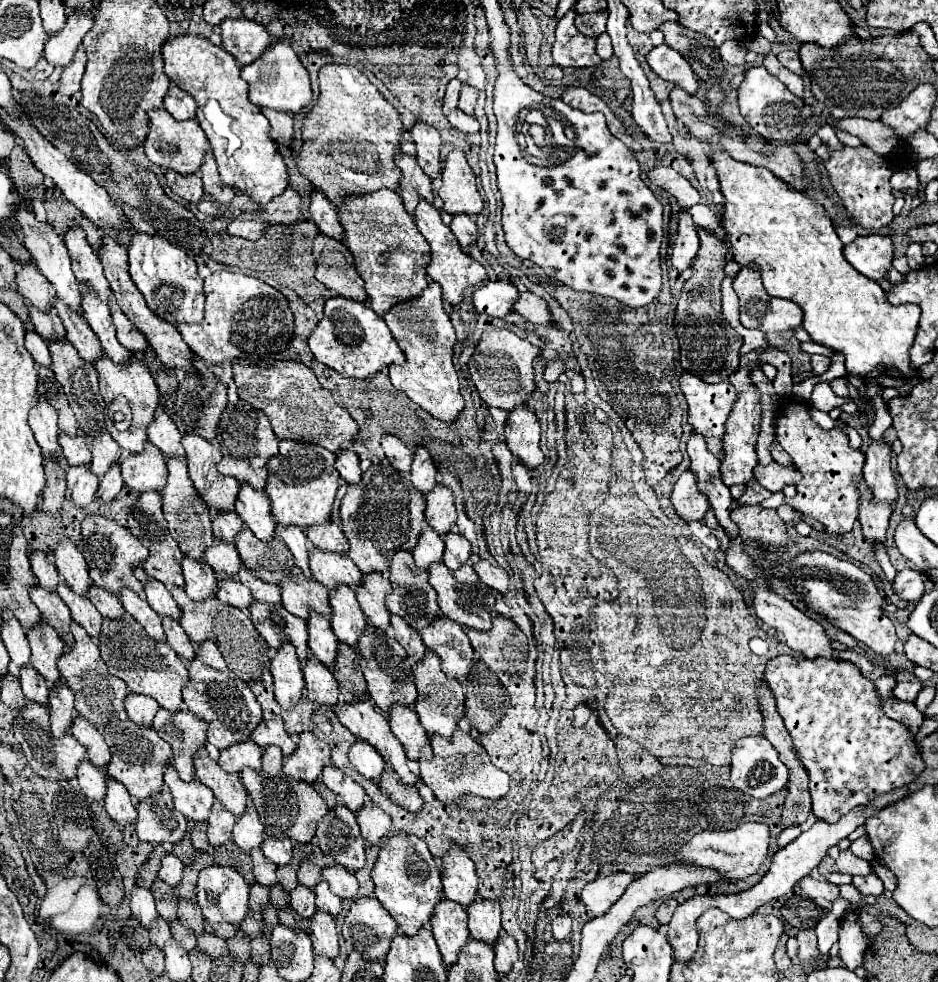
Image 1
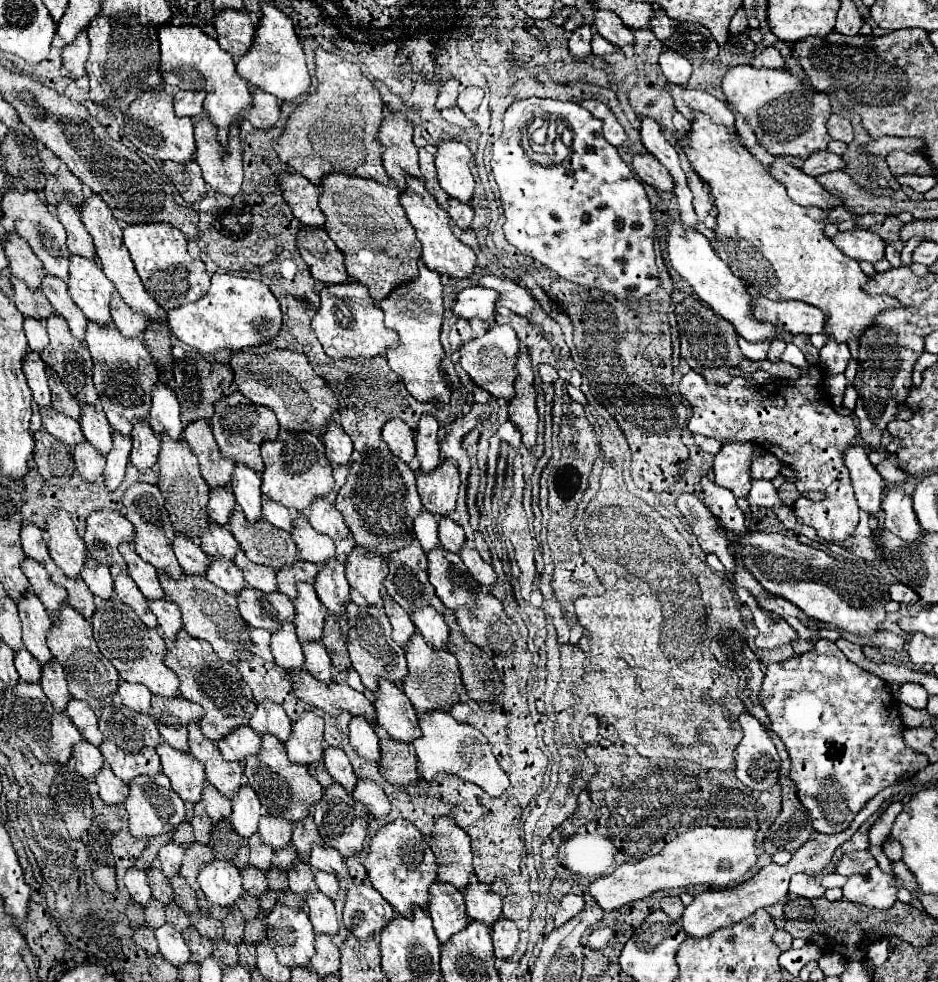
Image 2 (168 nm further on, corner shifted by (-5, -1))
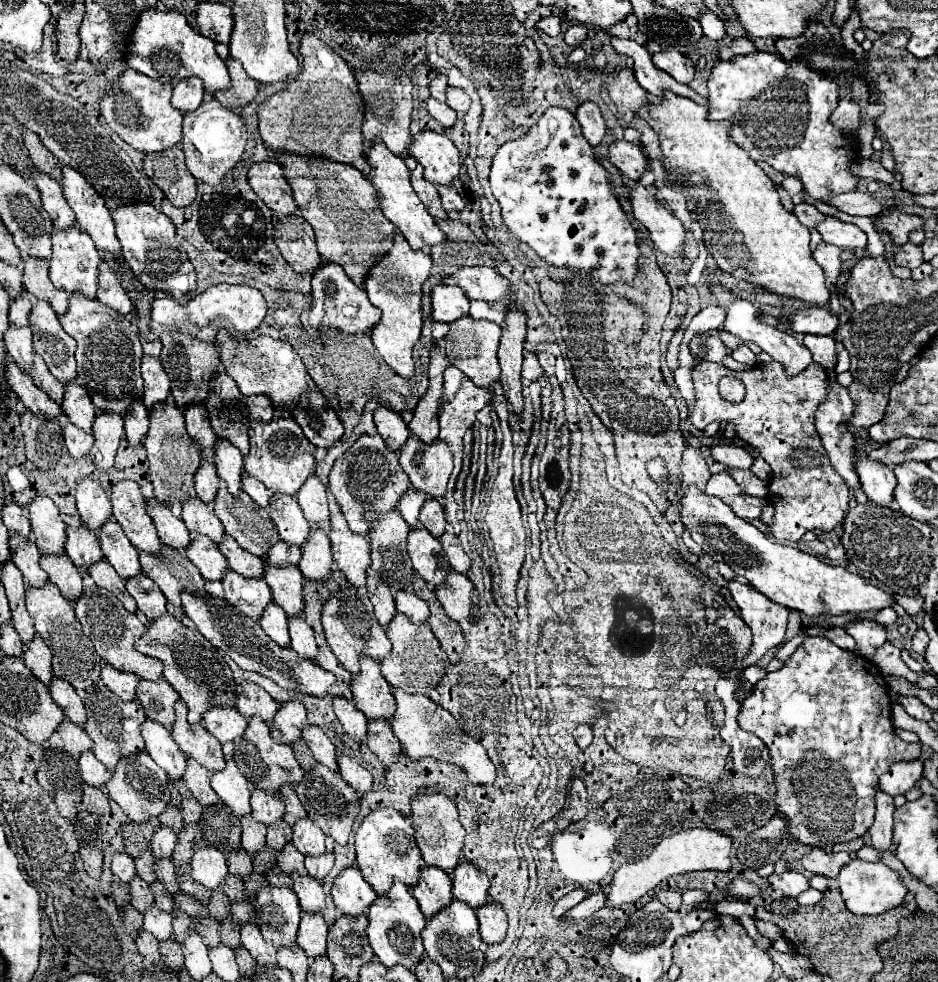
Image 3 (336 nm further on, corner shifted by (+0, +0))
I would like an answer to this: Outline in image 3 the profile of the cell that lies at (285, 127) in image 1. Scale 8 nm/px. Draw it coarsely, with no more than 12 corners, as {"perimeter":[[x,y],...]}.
{"perimeter":[[226,57],[232,85],[214,97],[228,109],[256,97],[258,85],[236,59]]}

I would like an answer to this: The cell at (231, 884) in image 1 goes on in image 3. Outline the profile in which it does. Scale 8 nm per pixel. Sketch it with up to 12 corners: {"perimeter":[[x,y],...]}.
{"perimeter":[[212,845],[190,859],[192,877],[218,887],[228,875],[226,857]]}

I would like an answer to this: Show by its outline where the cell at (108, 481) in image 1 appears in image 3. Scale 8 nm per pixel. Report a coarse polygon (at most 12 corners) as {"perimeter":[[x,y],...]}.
{"perimeter":[[96,411],[90,457],[100,471],[114,465],[124,437],[122,415]]}

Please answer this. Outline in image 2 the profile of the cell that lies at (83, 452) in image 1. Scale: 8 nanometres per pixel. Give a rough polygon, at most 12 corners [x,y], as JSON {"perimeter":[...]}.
{"perimeter":[[57,410],[41,412],[45,430],[75,448],[85,442],[77,420]]}

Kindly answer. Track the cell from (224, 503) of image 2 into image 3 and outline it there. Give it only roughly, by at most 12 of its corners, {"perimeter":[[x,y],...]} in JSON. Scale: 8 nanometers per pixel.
{"perimeter":[[202,459],[194,489],[204,503],[212,503],[220,487],[216,467]]}

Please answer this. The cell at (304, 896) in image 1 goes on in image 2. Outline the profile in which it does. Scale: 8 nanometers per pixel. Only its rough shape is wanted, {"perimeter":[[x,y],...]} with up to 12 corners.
{"perimeter":[[295,860],[289,888],[301,898],[317,892],[309,864]]}

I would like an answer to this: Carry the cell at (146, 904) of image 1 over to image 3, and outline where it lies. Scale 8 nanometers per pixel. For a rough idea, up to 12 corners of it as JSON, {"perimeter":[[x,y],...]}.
{"perimeter":[[114,853],[112,873],[128,883],[136,875],[134,859],[126,853]]}

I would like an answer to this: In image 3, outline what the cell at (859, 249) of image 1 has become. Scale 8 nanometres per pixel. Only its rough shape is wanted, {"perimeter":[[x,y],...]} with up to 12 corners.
{"perimeter":[[826,217],[816,225],[824,243],[854,251],[866,233],[852,223]]}

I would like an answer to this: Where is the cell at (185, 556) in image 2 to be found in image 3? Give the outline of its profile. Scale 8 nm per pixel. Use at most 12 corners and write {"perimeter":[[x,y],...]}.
{"perimeter":[[146,497],[162,543],[182,551],[190,533],[168,503]]}

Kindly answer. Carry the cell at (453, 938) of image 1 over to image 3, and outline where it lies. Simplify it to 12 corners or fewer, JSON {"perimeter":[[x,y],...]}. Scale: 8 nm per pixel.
{"perimeter":[[434,865],[412,887],[424,917],[452,901],[452,881]]}

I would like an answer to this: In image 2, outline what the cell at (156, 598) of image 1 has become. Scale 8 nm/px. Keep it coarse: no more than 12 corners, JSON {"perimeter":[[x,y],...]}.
{"perimeter":[[121,544],[129,574],[147,600],[165,600],[157,570]]}

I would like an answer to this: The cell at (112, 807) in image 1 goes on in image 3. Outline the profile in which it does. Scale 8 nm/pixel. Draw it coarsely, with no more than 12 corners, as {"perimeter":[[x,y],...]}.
{"perimeter":[[92,751],[78,759],[82,779],[102,787],[112,771],[102,765]]}

